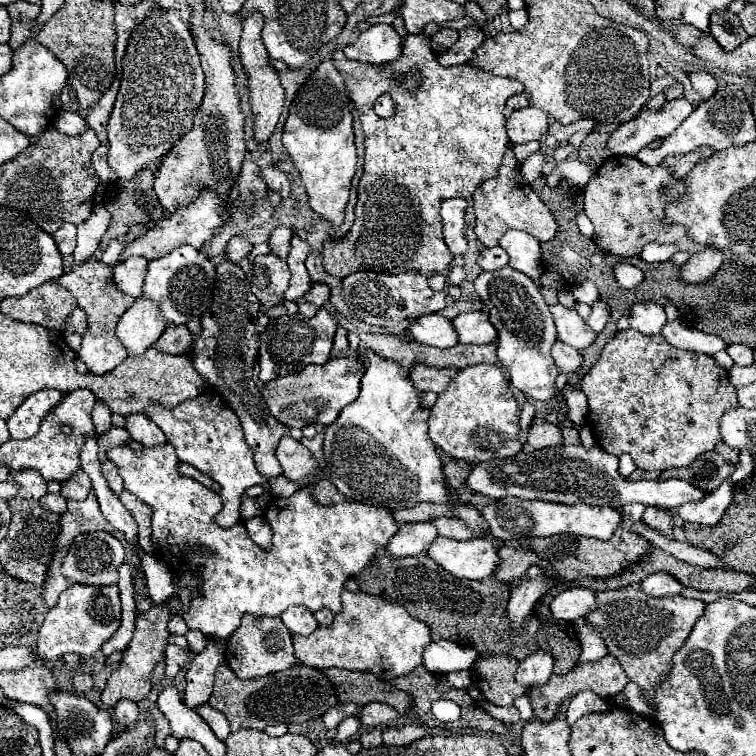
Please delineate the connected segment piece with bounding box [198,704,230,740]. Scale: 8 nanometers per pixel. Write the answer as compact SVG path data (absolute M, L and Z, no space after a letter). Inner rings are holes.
M202 706L200 710L198 710L198 714L208 722L208 726L212 728L212 732L220 738L220 740L226 740L228 738L228 734L230 734L230 726L228 726L228 720L226 720L226 716L224 714L220 714L218 710L214 710L212 706Z

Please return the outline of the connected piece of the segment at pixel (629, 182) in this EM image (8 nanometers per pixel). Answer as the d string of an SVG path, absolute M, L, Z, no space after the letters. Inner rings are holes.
M612 156L600 170L594 174L590 184L584 188L584 212L594 224L592 240L600 250L616 254L622 258L640 256L644 244L662 242L672 244L686 236L684 226L662 224L664 204L680 200L684 194L684 184L678 178L672 178L664 164L646 166L638 158L630 156Z

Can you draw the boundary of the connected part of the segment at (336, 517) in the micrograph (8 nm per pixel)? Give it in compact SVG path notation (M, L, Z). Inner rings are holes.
M170 444L156 446L156 448L144 448L140 454L136 454L130 446L118 446L118 448L108 448L106 458L114 462L120 470L120 476L124 480L126 490L136 494L142 502L152 506L152 540L160 546L164 560L168 560L172 572L180 574L184 570L190 570L194 574L200 574L204 578L202 584L202 594L194 596L190 600L188 612L182 612L180 600L174 596L172 612L178 612L188 628L198 628L206 636L212 638L224 638L228 640L232 632L240 626L240 620L244 614L254 614L256 618L260 616L280 616L288 606L302 604L308 610L316 612L322 606L330 608L332 612L340 612L340 592L342 584L356 572L360 572L376 554L376 550L386 546L388 540L398 531L397 522L390 516L386 508L370 506L370 504L360 504L360 502L342 502L342 504L332 504L332 506L320 506L310 498L310 492L306 488L296 490L290 498L278 498L274 496L268 504L266 510L266 520L272 528L272 548L262 550L256 546L244 524L236 524L228 530L220 528L214 524L214 516L222 510L222 500L218 492L206 488L198 480L186 478L178 474L176 464L178 458L174 454L174 448ZM202 544L216 552L216 556L198 556L192 548Z

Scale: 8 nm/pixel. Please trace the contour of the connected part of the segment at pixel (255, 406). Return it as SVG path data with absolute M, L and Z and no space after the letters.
M226 258L216 266L218 282L216 282L216 294L212 298L212 306L208 308L206 316L202 318L202 334L196 340L196 358L194 368L196 372L214 386L226 404L236 412L240 418L246 444L254 450L256 468L266 478L280 476L280 464L276 462L276 442L280 442L282 434L286 434L286 426L282 422L276 422L272 414L268 414L268 406L262 400L260 388L252 380L254 360L258 354L258 334L256 334L256 320L258 320L258 308L260 302L254 298L254 294L248 288L248 278L244 270L234 264L226 262Z

